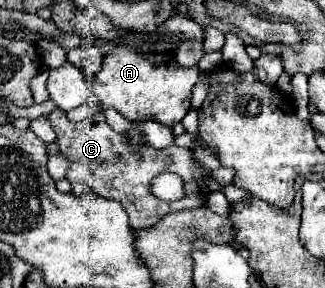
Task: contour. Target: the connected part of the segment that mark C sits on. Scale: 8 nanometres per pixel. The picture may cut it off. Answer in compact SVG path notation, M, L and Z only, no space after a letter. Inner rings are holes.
M53 109L49 113L49 121L57 133L59 151L73 161L73 167L67 173L73 193L75 195L97 193L105 199L119 201L123 205L123 209L127 211L131 227L135 231L157 225L157 221L161 221L165 215L169 215L173 211L195 209L195 207L203 207L207 203L211 189L207 187L207 183L203 179L205 169L195 159L195 151L191 147L183 149L177 145L169 145L165 149L153 149L153 147L129 149L129 145L125 145L125 137L121 137L107 125L103 113L95 113L95 115L87 117L85 121L73 123L67 119L67 115L61 109ZM155 173L181 175L183 185L185 185L185 197L179 201L171 201L171 203L153 197L151 181L153 181L153 177L157 177Z

